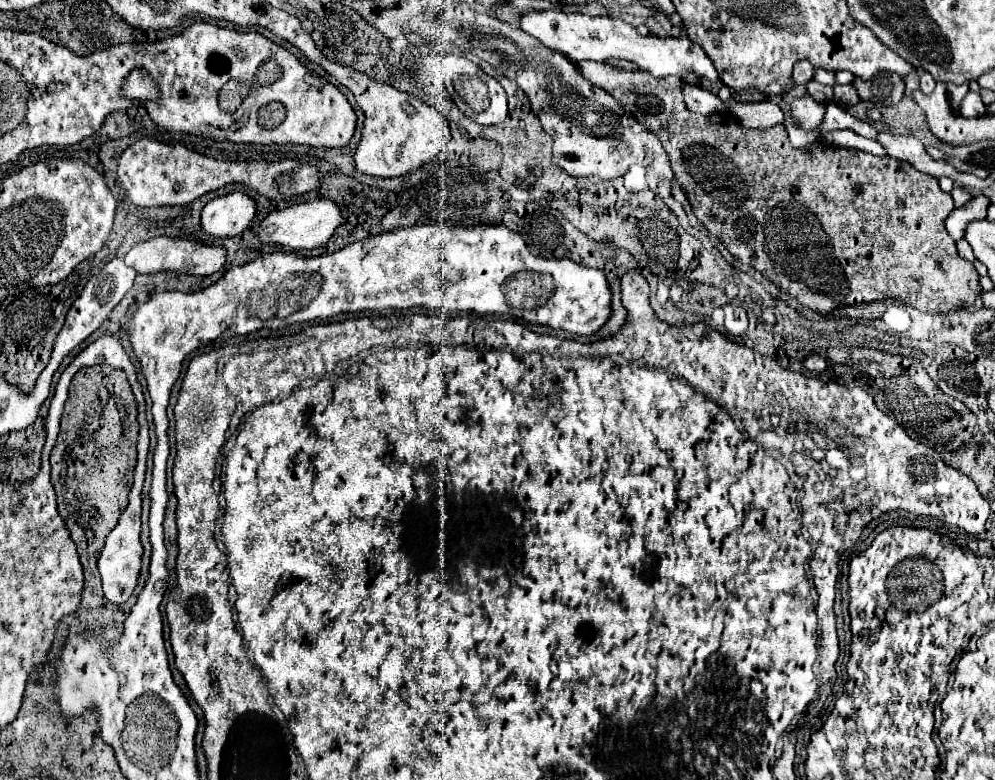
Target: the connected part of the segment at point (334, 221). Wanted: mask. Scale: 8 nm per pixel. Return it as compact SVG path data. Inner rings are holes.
M315 199L315 201L301 201L295 203L287 209L275 209L271 211L259 225L259 239L263 245L275 243L289 247L291 251L301 251L301 249L315 249L319 245L325 245L329 237L335 233L335 229L341 225L343 213L341 207L333 199Z

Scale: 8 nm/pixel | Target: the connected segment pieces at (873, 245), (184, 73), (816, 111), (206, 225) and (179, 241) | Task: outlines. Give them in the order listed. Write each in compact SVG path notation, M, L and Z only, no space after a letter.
M575 61L575 65L579 67L579 71L595 85L603 87L605 91L609 91L623 107L627 107L627 111L631 111L635 115L635 119L641 119L641 123L649 129L655 131L655 135L659 135L663 147L667 149L667 153L671 155L671 165L675 167L675 177L681 181L687 199L693 205L693 213L697 215L697 219L705 225L705 229L719 237L727 249L745 265L755 267L757 271L761 271L767 279L771 279L777 287L781 287L783 291L787 291L791 297L797 299L799 305L815 309L823 315L827 315L829 311L833 311L835 307L845 307L845 305L853 305L857 299L865 299L865 301L875 301L875 299L883 299L883 297L897 297L903 299L905 303L911 303L913 307L919 307L921 311L951 311L955 309L961 301L965 303L973 303L979 297L979 275L973 267L973 263L961 259L957 255L955 249L955 239L947 233L945 229L945 219L951 213L953 199L949 193L941 191L939 181L927 173L917 171L915 167L911 167L905 161L893 159L893 157L877 157L859 149L847 149L847 147L835 147L835 145L827 145L827 143L811 143L807 147L795 149L789 143L787 131L785 127L773 127L773 129L745 129L731 113L713 113L713 115L699 115L699 113L691 113L683 101L683 81L679 81L679 77L675 75L667 75L667 77L653 77L647 71L625 71L625 69L615 69L609 61Z
M193 21L189 27L183 29L183 33L149 43L149 75L155 81L157 89L159 89L159 99L157 101L145 101L143 105L147 107L151 119L165 131L193 133L193 135L219 139L219 141L229 139L233 143L299 143L299 145L311 145L311 147L343 147L351 141L351 137L355 133L357 115L355 115L353 107L349 105L349 101L345 99L345 95L335 85L331 85L327 79L323 79L319 75L313 75L285 47L265 39L257 31L231 31L231 29L217 27L217 25L211 25L211 23L205 23L205 21Z
M801 97L801 99L793 99L791 101L791 109L795 113L795 119L801 127L805 129L813 129L821 123L823 115L825 115L825 105L813 101L811 97Z
M243 191L215 197L201 211L203 231L215 237L241 235L255 217L255 209L255 199Z
M153 237L147 241L141 241L131 247L131 251L125 255L125 263L135 267L137 273L159 273L159 271L179 271L189 275L211 275L219 271L225 263L225 247L219 245L205 245L197 243L185 237Z

